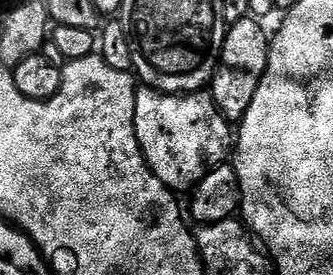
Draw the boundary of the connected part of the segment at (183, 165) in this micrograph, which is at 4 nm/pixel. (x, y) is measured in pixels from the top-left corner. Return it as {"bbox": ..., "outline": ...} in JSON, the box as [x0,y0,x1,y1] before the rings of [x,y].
{"bbox":[135,85,233,192],"outline":[[[149,85],[138,87],[135,102],[136,140],[145,164],[174,192],[190,191],[215,165],[224,163],[233,148],[233,128],[206,91],[165,93]]]}

